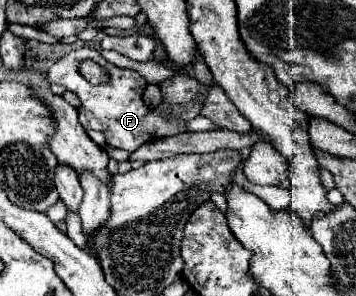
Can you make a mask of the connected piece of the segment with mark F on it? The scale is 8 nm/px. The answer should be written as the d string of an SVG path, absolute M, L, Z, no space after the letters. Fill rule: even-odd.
M83 46L79 50L71 50L69 54L61 56L47 72L49 80L55 84L63 84L67 90L75 92L77 98L81 100L81 108L79 108L79 122L85 130L99 130L105 134L105 140L109 146L113 148L123 148L123 150L137 150L141 144L153 140L153 138L163 138L163 136L173 136L179 132L185 132L185 124L183 122L171 122L165 120L165 116L161 114L161 108L147 108L143 104L143 90L147 86L147 80L135 72L135 70L127 70L127 68L117 68L115 64L107 62L99 50L91 48L91 46ZM81 60L95 60L97 64L101 64L103 68L109 70L109 82L93 86L91 82L87 82L81 74L77 64Z

